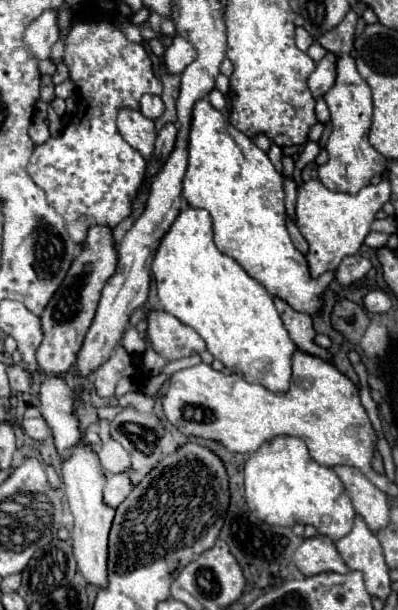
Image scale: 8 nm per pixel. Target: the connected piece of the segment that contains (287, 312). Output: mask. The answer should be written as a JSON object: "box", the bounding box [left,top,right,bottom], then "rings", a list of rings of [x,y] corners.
{"box":[274,298,330,360],"rings":[[[274,298],[274,304],[276,304],[276,310],[290,334],[290,338],[296,342],[296,346],[308,354],[314,354],[314,356],[320,356],[324,360],[330,360],[330,354],[316,346],[314,344],[314,328],[312,328],[312,318],[308,314],[300,314],[296,310],[292,310],[286,302],[282,302],[280,298]]]}

